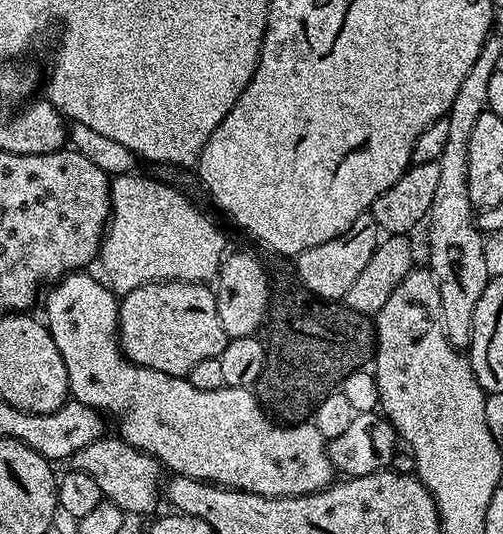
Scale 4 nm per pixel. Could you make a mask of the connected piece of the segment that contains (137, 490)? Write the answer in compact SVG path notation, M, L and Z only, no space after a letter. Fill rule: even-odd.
M104 435L98 437L87 447L81 447L79 453L75 453L69 459L74 468L79 469L89 479L94 479L97 487L101 487L104 498L116 504L124 514L137 513L148 515L161 505L161 466L155 458L147 453L135 449L123 441L118 435Z

